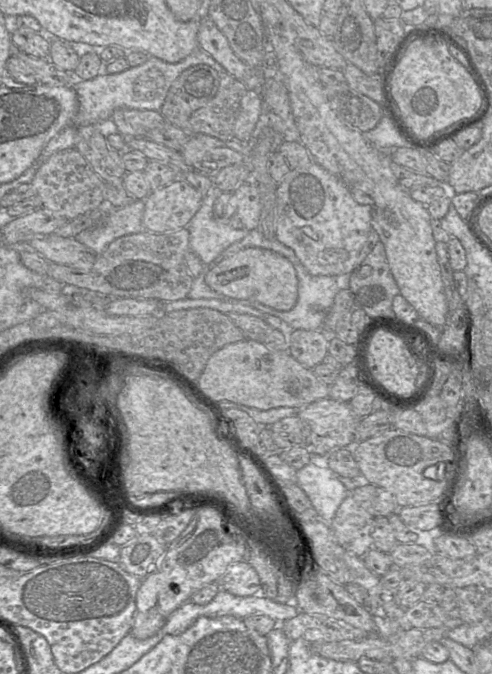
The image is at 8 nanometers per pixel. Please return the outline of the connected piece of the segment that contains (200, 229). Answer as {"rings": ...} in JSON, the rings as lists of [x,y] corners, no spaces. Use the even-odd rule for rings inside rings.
{"rings":[[[213,185],[202,198],[198,211],[186,227],[189,231],[190,250],[205,265],[212,262],[230,245],[249,234],[246,229],[233,229],[229,224],[220,223],[215,219],[213,205],[218,194],[219,191]]]}

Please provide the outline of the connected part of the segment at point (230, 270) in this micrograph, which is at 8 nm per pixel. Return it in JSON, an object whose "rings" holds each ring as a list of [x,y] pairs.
{"rings":[[[246,248],[223,259],[207,272],[205,281],[216,292],[237,300],[251,300],[279,311],[290,311],[298,300],[298,278],[293,264],[281,254]]]}

